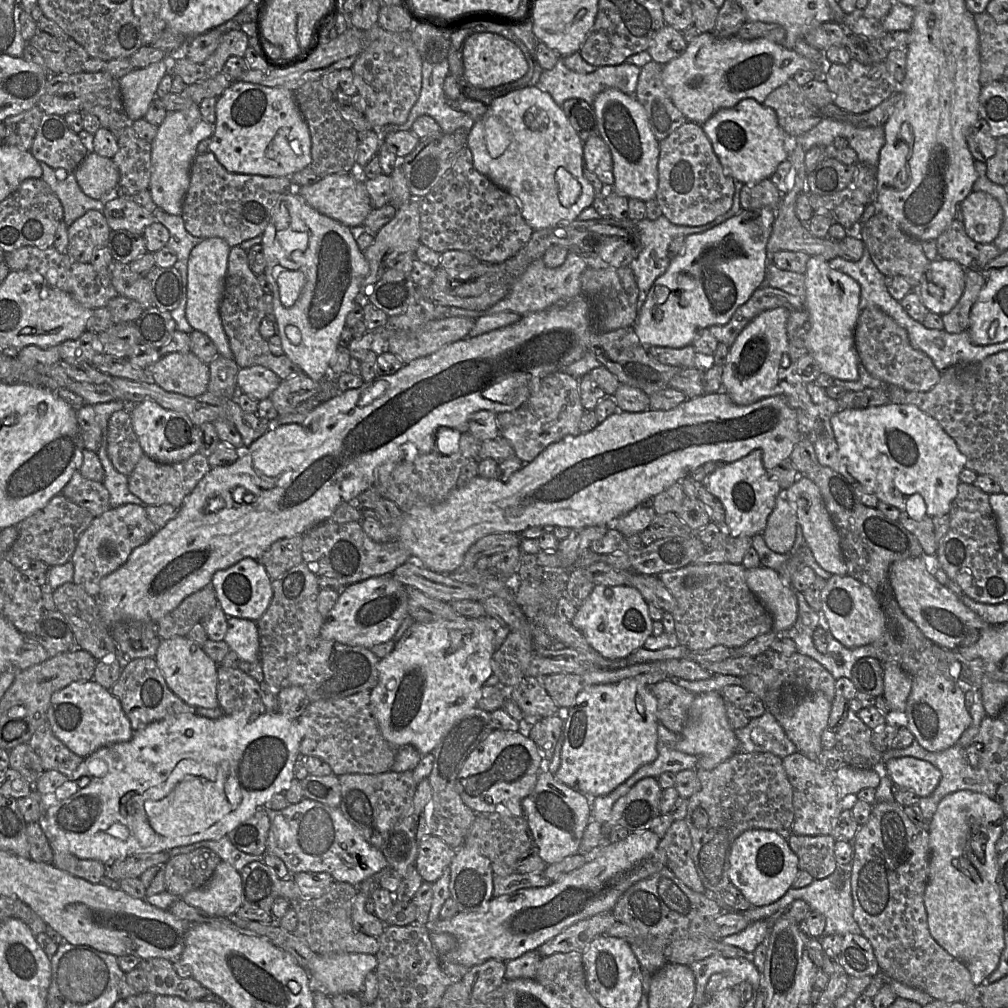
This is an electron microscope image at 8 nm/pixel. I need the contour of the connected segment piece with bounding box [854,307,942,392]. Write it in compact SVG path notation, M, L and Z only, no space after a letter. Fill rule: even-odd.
M876 307L861 311L854 330L855 349L869 374L885 385L906 391L927 392L940 380L940 372L930 357L912 347L907 331Z

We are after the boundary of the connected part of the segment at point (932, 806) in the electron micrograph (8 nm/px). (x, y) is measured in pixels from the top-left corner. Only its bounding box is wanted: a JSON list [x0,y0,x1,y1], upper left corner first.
[882,688,998,821]

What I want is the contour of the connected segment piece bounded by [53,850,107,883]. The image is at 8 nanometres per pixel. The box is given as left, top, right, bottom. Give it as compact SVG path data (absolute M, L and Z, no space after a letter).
M53 850L53 865L91 883L100 883L107 865L91 859L80 859L68 852Z

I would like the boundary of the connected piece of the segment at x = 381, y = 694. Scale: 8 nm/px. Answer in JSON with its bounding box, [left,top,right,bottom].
[370,616,500,756]

